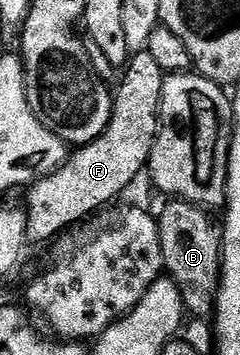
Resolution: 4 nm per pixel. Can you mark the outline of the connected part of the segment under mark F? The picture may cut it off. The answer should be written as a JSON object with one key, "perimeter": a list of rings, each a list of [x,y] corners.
{"perimeter":[[[147,49],[130,54],[128,64],[115,87],[113,116],[109,128],[95,141],[78,146],[74,150],[77,152],[74,155],[72,152],[57,170],[28,188],[26,195],[29,196],[25,199],[23,210],[29,230],[28,238],[32,242],[34,239],[37,243],[45,243],[48,239],[55,238],[60,231],[75,226],[80,219],[95,214],[100,207],[105,207],[112,199],[119,198],[136,181],[137,174],[140,171],[142,174],[148,168],[149,158],[157,140],[157,130],[161,127],[161,90],[166,74],[166,71],[159,69],[155,57],[151,57]]]}

